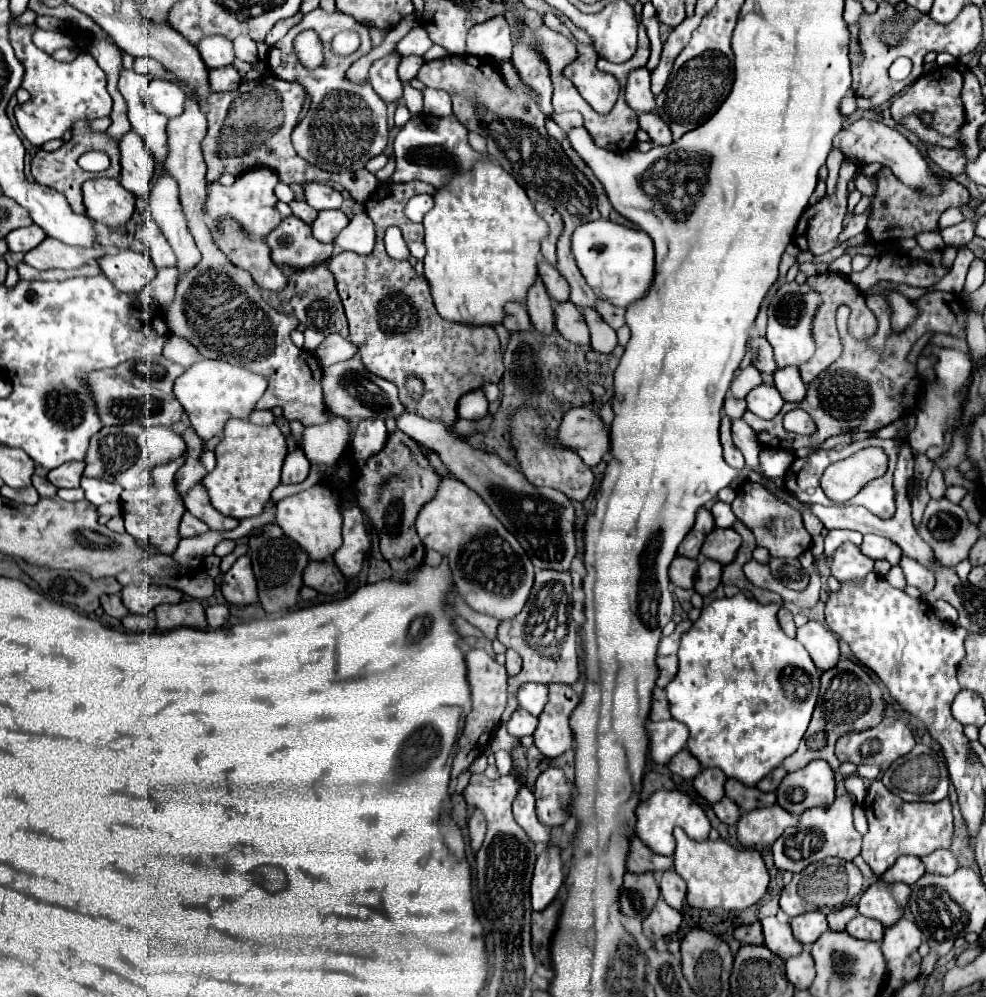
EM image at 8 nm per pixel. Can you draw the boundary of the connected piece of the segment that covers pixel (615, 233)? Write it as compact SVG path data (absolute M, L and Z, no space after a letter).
M600 218L574 230L572 252L586 284L596 296L612 302L614 306L626 308L630 302L644 296L654 278L654 246L652 238L642 230L632 230Z

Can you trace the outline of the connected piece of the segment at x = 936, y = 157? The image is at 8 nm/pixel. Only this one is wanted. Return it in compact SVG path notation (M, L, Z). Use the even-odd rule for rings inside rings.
M926 144L926 154L928 158L938 164L944 172L948 174L964 174L964 166L966 166L966 156L960 150L948 150L936 144Z

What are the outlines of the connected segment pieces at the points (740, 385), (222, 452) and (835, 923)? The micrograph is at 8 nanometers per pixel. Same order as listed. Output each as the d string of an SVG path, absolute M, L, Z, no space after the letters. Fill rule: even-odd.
M748 366L746 370L742 370L742 372L732 380L730 392L732 392L732 396L736 396L736 398L746 398L748 392L750 392L752 388L756 388L758 384L762 384L762 374L760 374L754 366Z
M230 418L224 428L224 436L216 446L218 464L212 472L204 476L204 484L210 494L210 502L224 516L236 520L252 518L262 514L266 500L272 490L280 484L280 468L288 454L286 438L276 424L256 426L248 420Z
M846 906L846 908L838 910L838 912L830 912L830 914L828 914L828 926L830 926L830 930L834 930L834 932L842 932L842 930L846 928L846 924L848 924L854 916L858 916L858 910L856 910L854 906Z

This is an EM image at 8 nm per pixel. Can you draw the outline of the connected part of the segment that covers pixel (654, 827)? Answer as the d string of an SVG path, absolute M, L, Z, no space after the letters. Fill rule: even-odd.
M660 790L660 792L652 794L648 802L642 802L636 808L636 816L638 816L638 822L636 822L638 838L642 842L646 842L646 846L650 850L654 850L656 854L662 854L662 856L670 856L674 853L675 839L673 830L676 826L680 826L696 842L706 840L708 832L710 832L710 820L706 818L704 810L696 802L692 802L686 794L680 794L676 790L672 790L672 792Z

